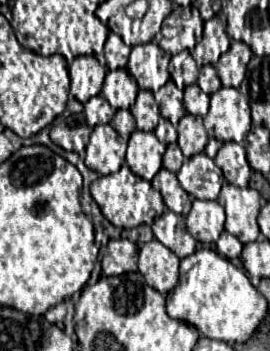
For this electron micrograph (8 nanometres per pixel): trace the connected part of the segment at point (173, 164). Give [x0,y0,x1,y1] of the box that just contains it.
[163,144,185,172]

